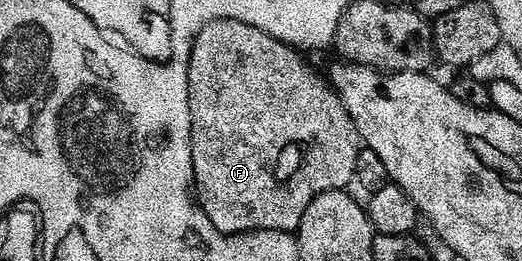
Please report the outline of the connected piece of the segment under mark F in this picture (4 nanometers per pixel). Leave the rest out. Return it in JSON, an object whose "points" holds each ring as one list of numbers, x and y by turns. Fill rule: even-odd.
{"points":[[210,22,197,33,187,50,187,66,183,70,183,85,187,88,187,120,192,131,199,133,199,150,203,153,203,162,198,156,191,160,191,185,200,212,205,216,209,228,218,234,251,234,255,230,277,232,290,235,295,229,297,220,301,220,301,212,319,194,339,192,347,181,351,182,355,174,357,145,355,134,351,131,351,122,343,115,339,102,295,59,290,49,278,42,271,42,258,31,251,30,241,23]]}

